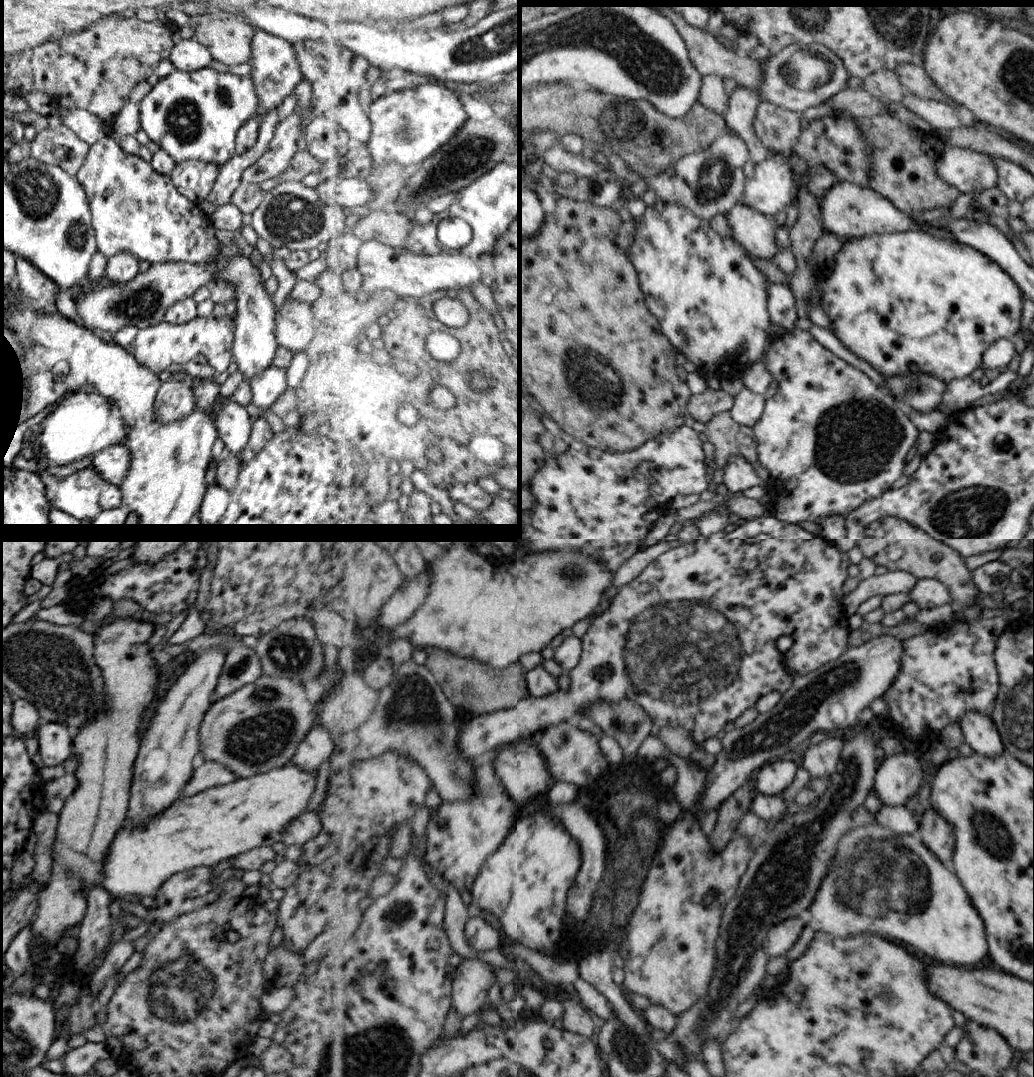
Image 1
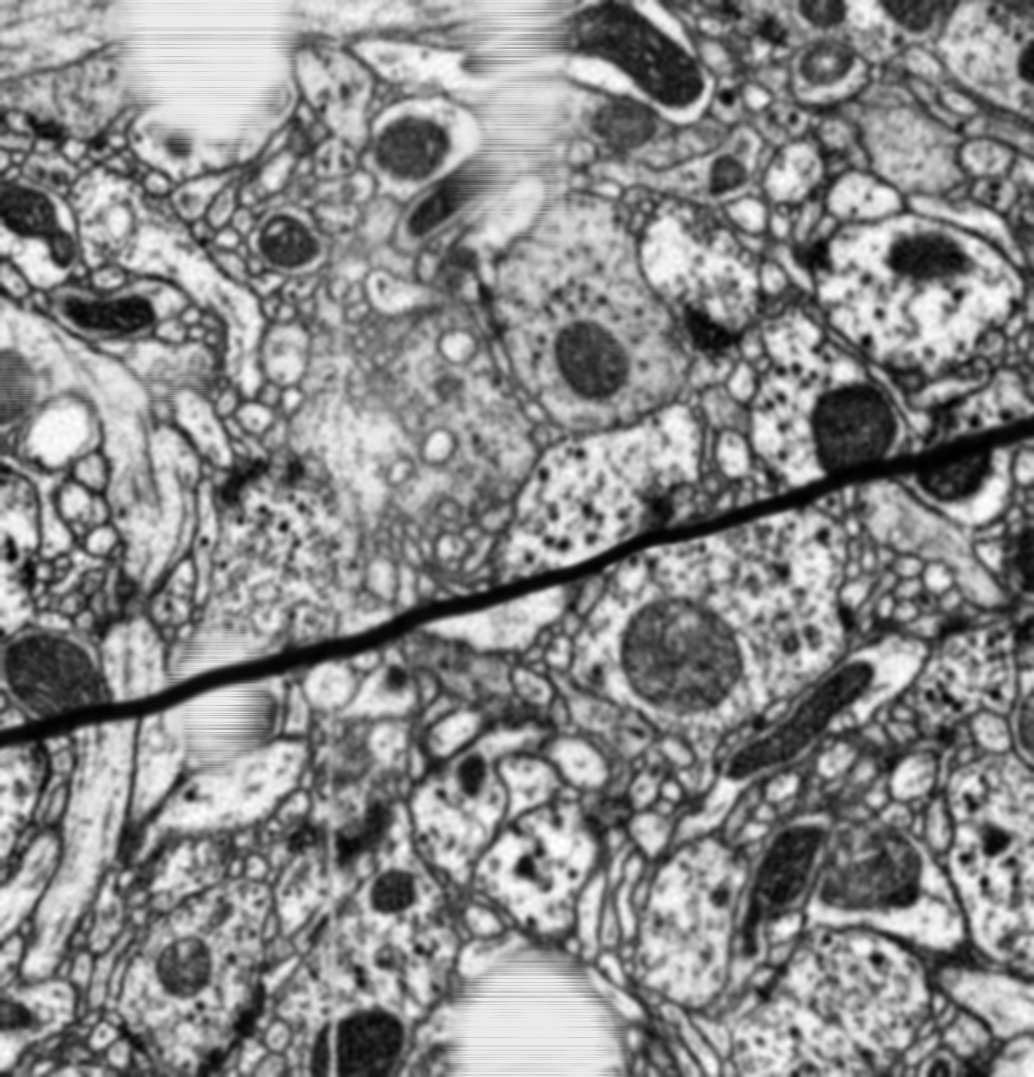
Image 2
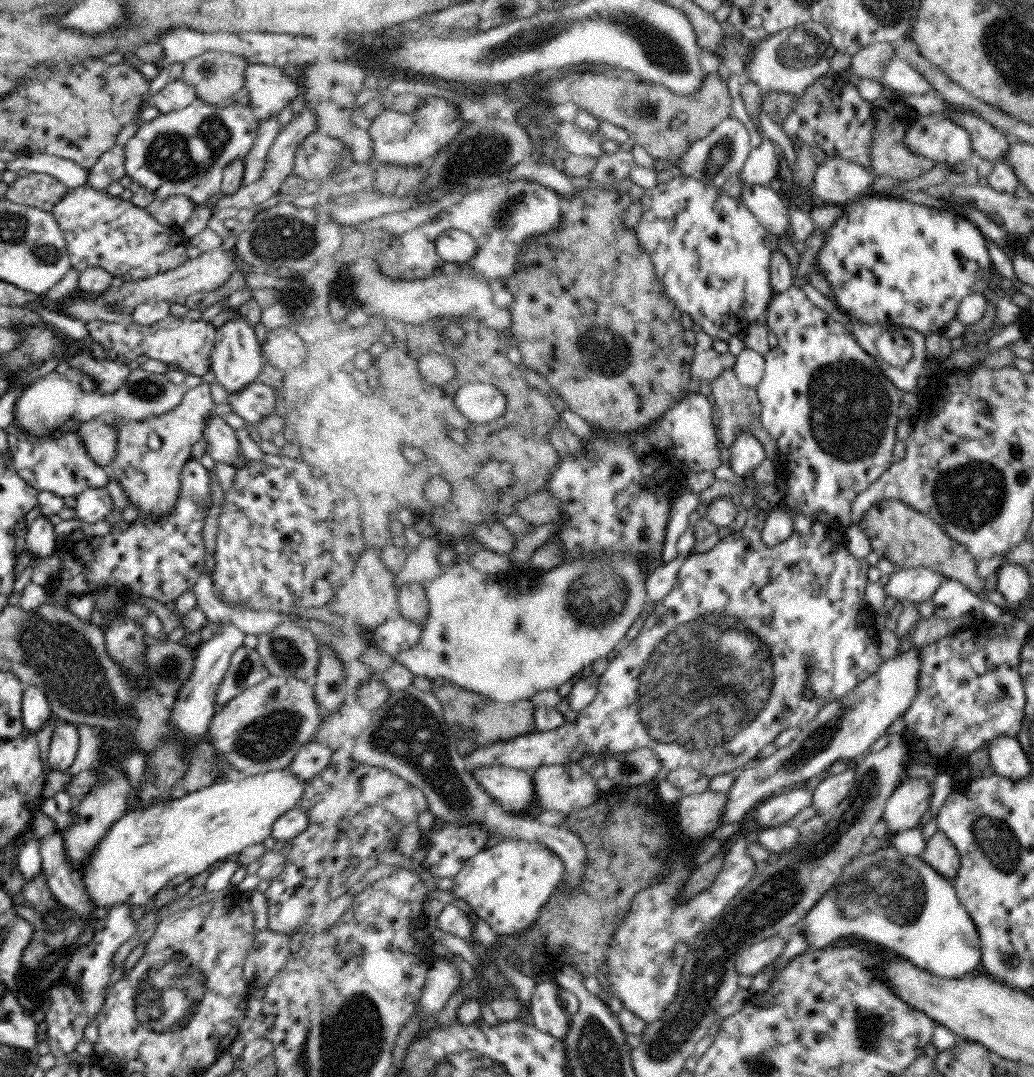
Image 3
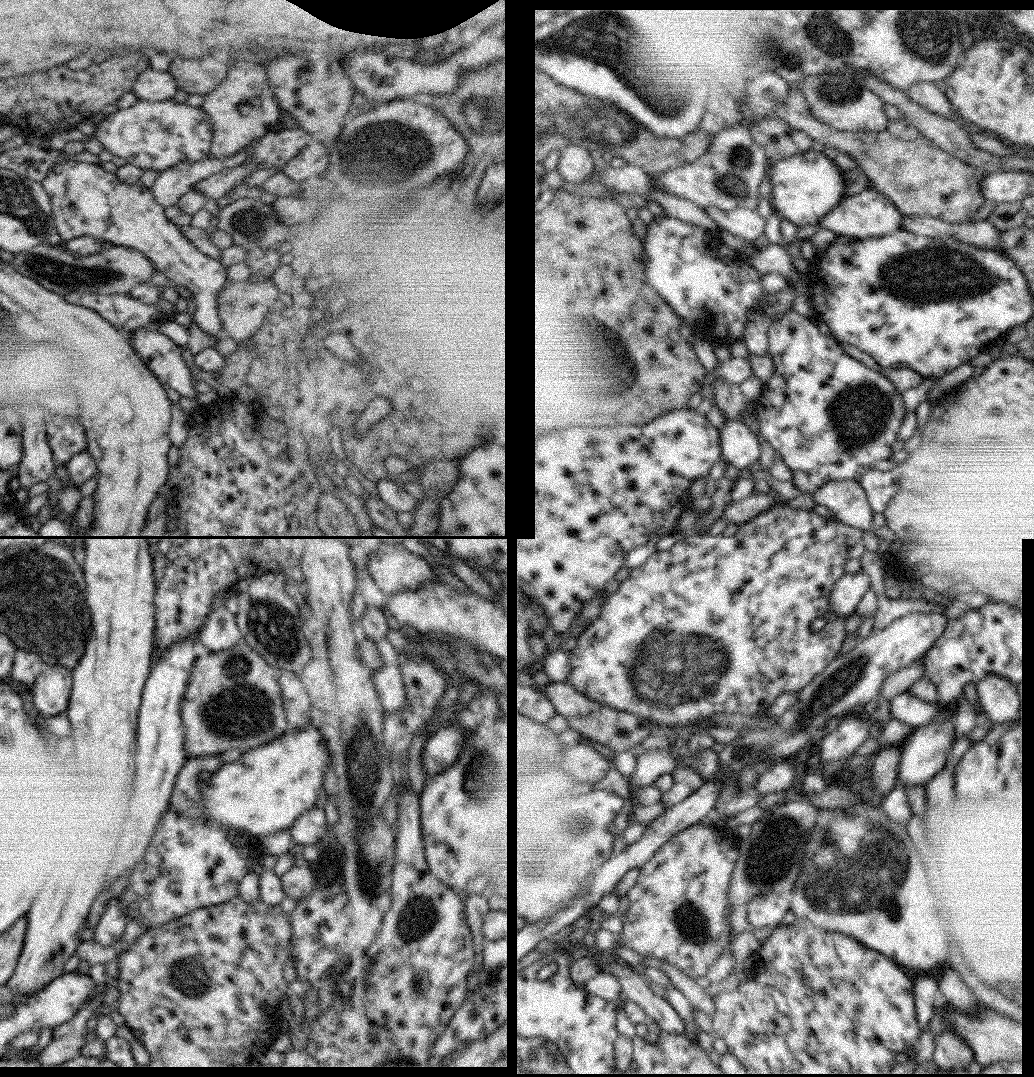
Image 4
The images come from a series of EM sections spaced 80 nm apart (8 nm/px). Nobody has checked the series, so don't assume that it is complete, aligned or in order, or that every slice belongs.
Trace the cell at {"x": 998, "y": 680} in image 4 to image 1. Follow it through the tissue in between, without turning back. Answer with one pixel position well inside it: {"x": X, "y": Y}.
{"x": 982, "y": 734}

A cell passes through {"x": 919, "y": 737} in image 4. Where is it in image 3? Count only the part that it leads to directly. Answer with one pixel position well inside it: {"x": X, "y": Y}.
{"x": 908, "y": 804}

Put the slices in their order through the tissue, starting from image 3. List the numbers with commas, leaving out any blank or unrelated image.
3, 1, 2, 4

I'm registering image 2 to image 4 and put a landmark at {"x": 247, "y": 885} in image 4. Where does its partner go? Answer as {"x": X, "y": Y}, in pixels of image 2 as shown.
{"x": 234, "y": 870}

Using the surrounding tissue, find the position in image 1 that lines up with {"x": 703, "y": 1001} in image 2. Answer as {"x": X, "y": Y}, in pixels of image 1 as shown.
{"x": 691, "y": 1009}

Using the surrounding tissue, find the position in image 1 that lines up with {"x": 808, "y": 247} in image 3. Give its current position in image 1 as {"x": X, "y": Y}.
{"x": 816, "y": 287}

